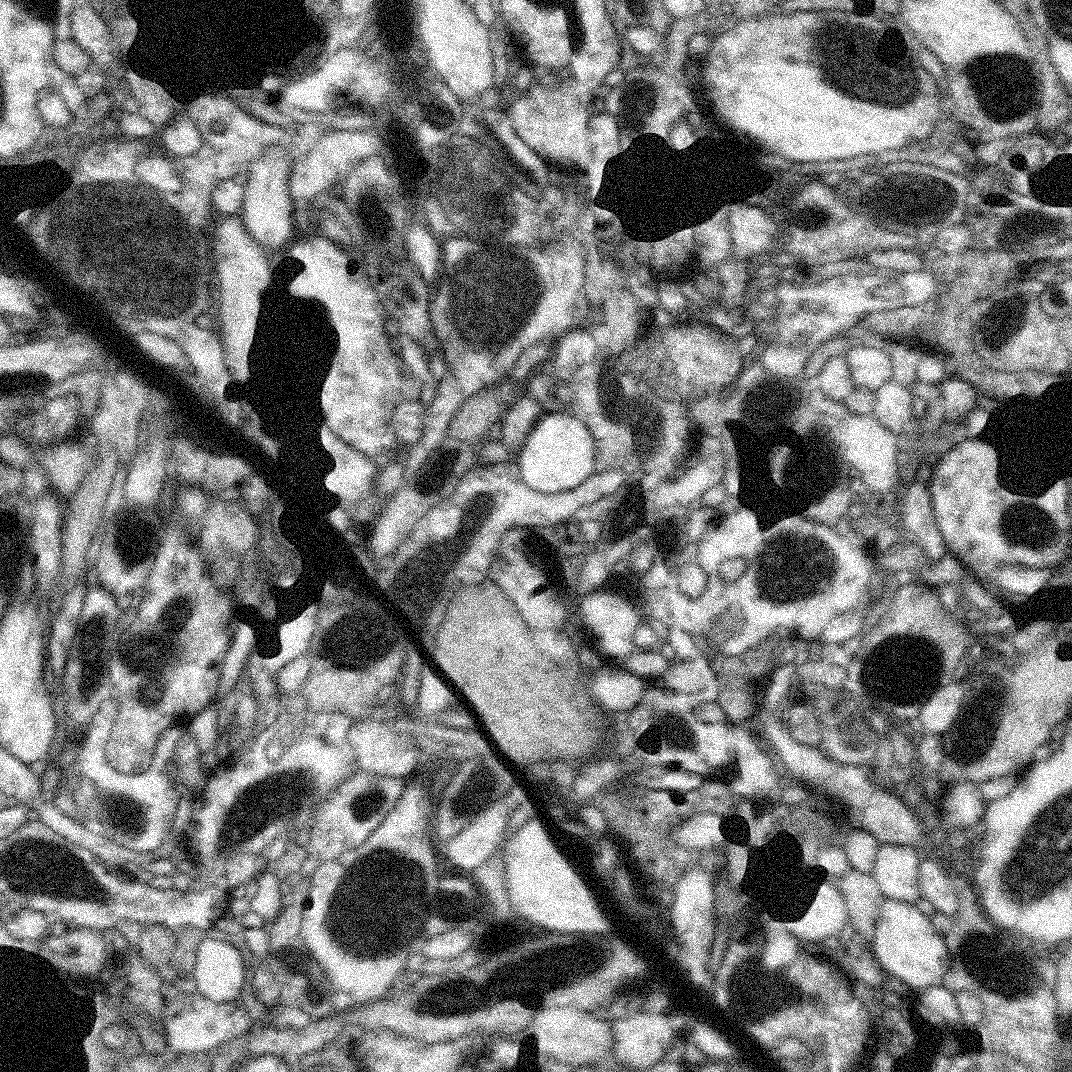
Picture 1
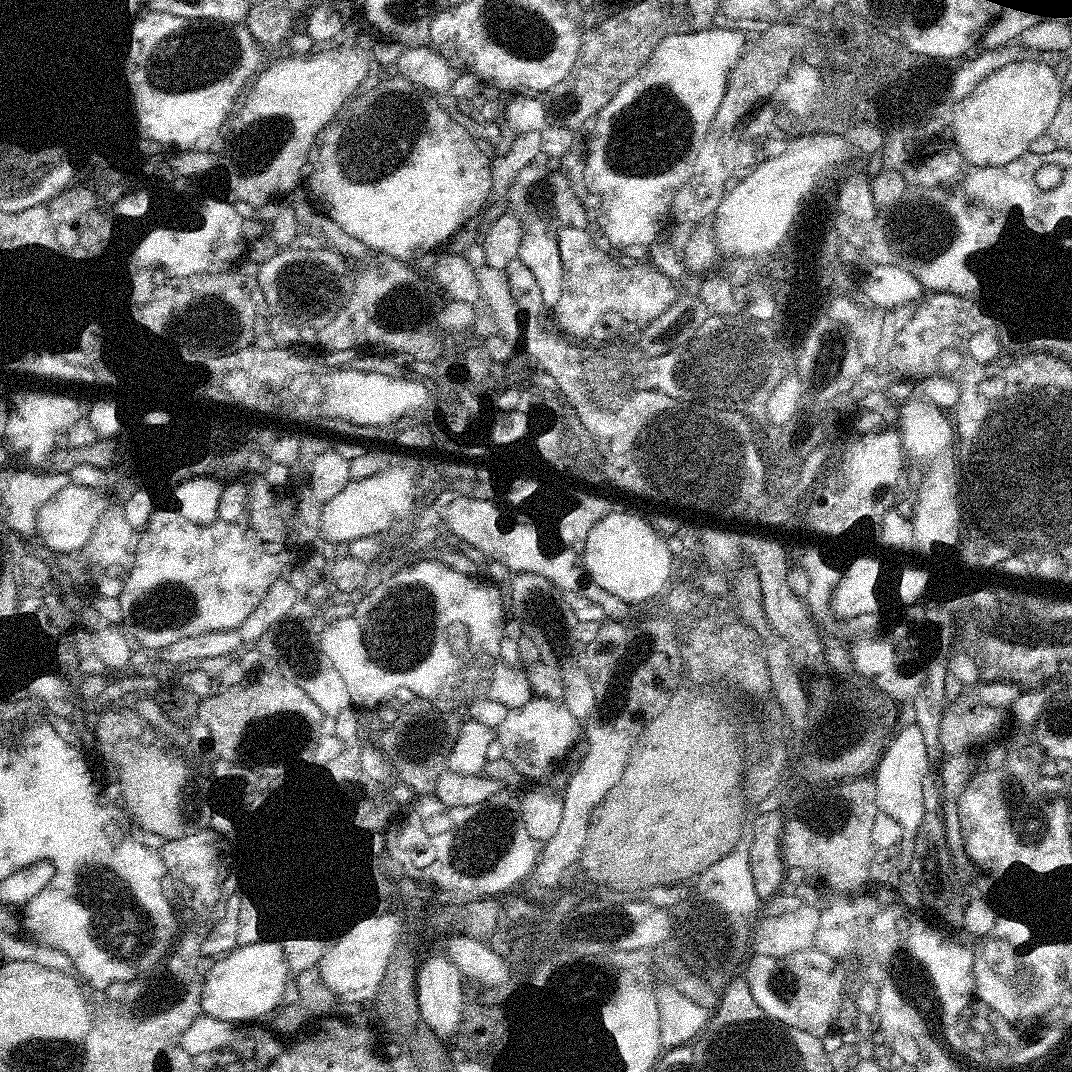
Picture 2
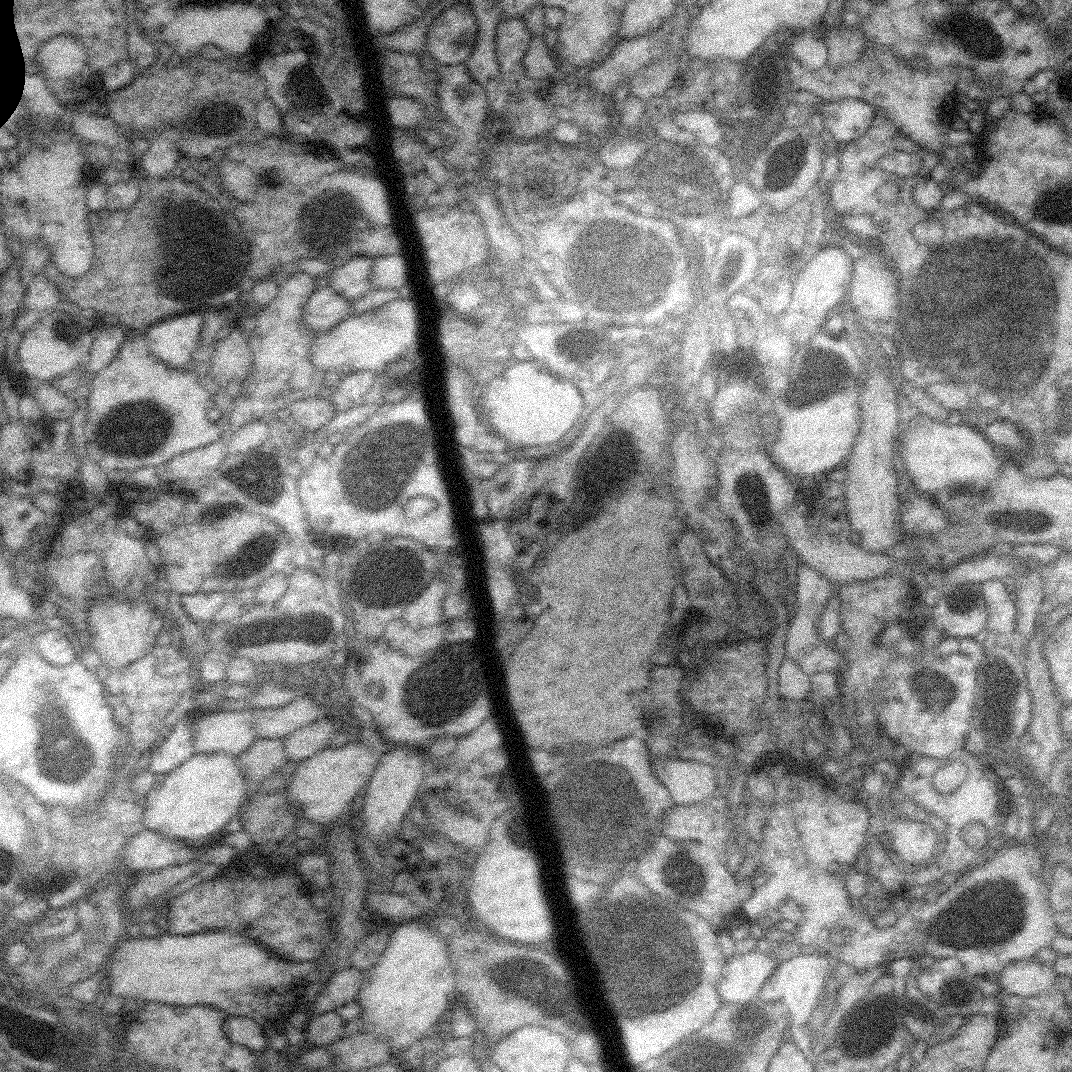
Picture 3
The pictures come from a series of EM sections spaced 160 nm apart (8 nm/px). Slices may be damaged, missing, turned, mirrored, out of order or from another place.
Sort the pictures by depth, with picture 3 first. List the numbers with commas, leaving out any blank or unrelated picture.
3, 2, 1

